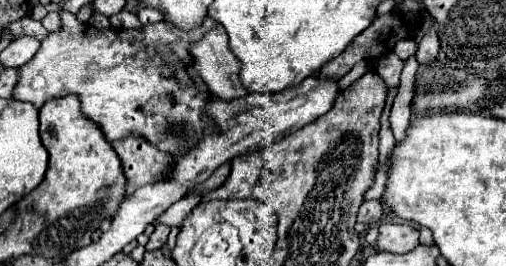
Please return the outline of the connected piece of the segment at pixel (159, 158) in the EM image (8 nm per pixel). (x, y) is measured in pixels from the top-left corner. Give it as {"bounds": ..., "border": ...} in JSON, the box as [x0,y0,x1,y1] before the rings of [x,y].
{"bounds":[110,137,168,195],"border":[[[124,137],[122,141],[112,141],[110,145],[116,149],[122,161],[122,171],[126,173],[126,195],[130,195],[130,191],[134,193],[140,185],[162,179],[168,171],[168,153],[154,149],[154,145],[150,145],[144,137]]]}

